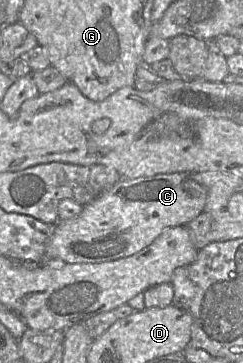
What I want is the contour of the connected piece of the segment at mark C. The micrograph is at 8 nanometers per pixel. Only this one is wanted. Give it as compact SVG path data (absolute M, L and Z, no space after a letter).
M166 173L142 176L135 179L121 178L85 205L80 215L59 220L47 247L47 261L43 263L101 263L131 256L149 246L162 232L171 227L185 226L198 217L205 208L207 190L193 180L192 173Z

